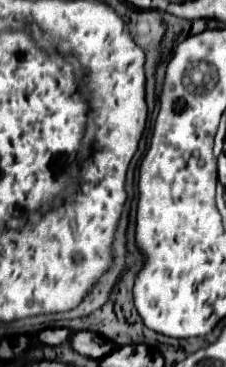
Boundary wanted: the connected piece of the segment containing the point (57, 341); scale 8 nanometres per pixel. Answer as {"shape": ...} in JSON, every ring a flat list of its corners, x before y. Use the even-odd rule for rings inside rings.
{"shape":[[45,329,37,335,37,339,45,345,61,345,61,343,67,343,71,335,73,335,71,329]]}

